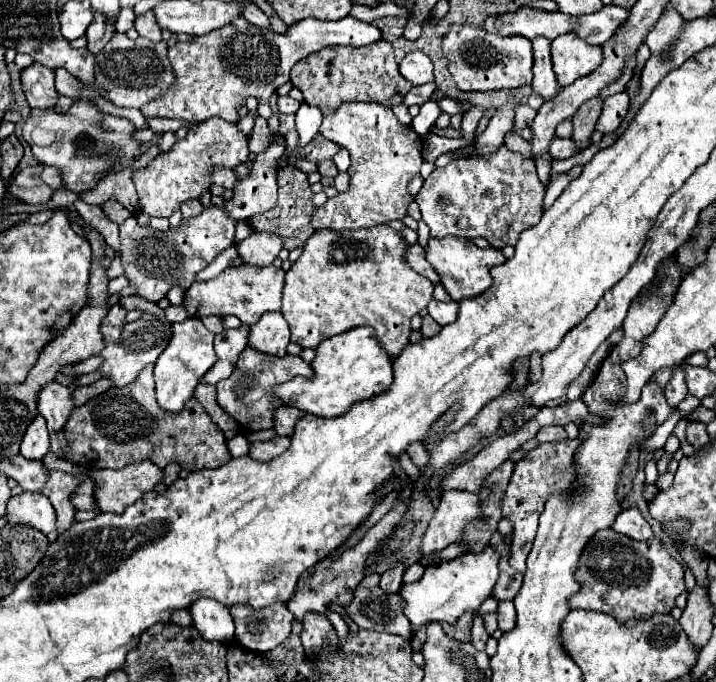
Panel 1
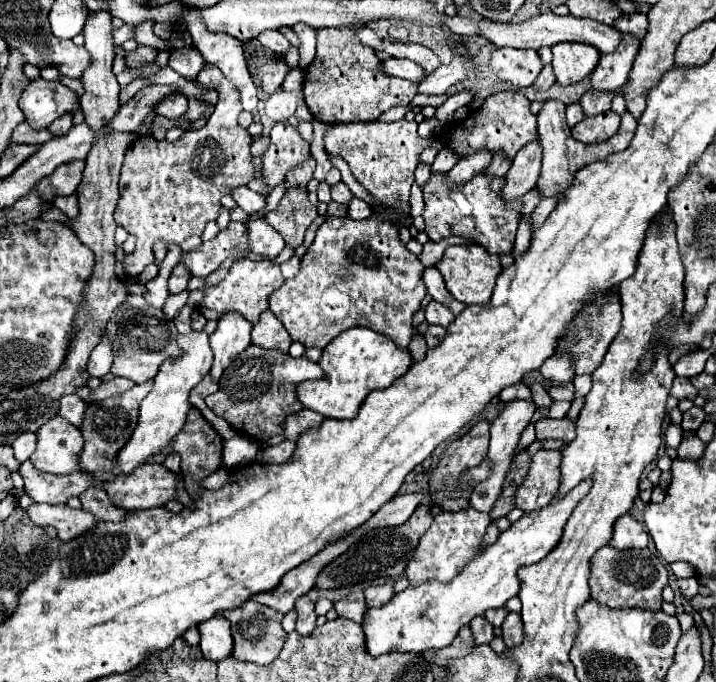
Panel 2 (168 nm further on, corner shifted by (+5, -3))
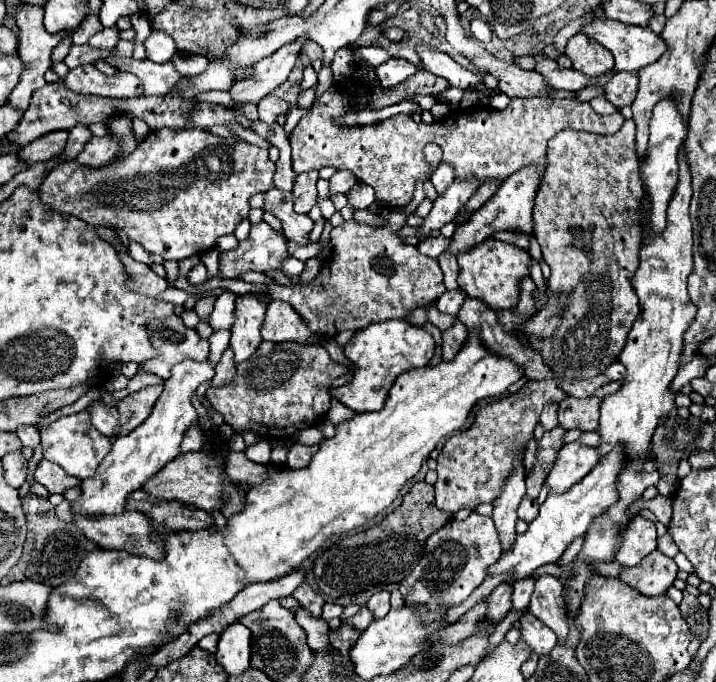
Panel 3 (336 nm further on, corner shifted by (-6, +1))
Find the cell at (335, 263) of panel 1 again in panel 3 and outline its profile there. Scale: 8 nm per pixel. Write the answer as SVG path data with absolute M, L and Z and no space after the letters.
M419 182L411 204L403 208L383 208L383 226L369 226L349 220L333 228L331 246L335 246L335 250L331 254L331 260L323 264L321 274L311 282L281 286L261 272L247 272L241 280L267 286L271 300L291 304L313 334L333 336L343 330L355 332L373 322L385 320L409 322L409 314L415 308L425 306L427 302L435 302L439 294L445 292L443 272L437 260L427 258L417 250L417 246L405 244L399 236L399 230L407 224L409 212L415 212L423 200L423 184Z

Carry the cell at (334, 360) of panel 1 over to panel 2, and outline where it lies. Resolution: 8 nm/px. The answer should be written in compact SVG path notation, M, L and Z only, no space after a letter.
M350 328L324 348L320 366L324 370L324 378L302 382L298 388L300 402L324 418L344 420L358 414L364 398L372 390L386 388L400 378L412 366L412 356L406 348L398 348L384 334L378 334L370 328Z

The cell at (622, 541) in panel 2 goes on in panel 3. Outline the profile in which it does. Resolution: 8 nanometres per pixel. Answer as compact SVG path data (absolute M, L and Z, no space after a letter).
M637 514L631 518L629 526L623 532L623 544L619 546L615 560L623 566L637 566L655 548L657 548L655 522Z

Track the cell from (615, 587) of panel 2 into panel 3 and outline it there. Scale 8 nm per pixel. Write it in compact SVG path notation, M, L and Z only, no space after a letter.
M653 550L649 556L641 560L639 566L623 566L619 572L619 580L629 584L631 588L639 590L643 596L661 596L677 578L677 564L673 558L667 558L659 550Z

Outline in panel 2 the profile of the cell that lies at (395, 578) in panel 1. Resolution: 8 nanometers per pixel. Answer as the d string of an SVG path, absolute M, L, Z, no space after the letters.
M384 584L384 586L370 586L364 590L366 596L366 606L374 608L374 606L384 606L392 596L392 584Z

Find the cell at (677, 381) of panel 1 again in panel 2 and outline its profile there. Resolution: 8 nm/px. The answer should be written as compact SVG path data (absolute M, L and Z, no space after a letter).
M674 378L674 384L672 384L672 390L670 390L672 396L676 396L678 400L682 398L688 398L688 400L694 400L698 396L698 390L690 384L688 378Z

